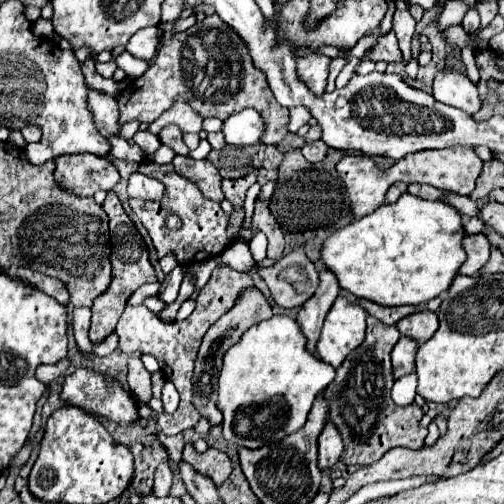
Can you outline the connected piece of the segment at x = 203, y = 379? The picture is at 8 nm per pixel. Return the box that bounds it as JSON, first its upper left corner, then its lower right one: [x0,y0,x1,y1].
[194,286,274,426]

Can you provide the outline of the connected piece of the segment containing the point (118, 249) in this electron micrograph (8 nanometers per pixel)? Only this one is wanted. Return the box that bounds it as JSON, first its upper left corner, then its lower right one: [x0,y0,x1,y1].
[90,190,156,342]

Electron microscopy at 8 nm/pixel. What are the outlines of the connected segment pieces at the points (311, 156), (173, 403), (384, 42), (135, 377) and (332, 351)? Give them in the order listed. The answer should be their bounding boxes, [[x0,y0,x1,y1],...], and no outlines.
[[302,140,328,162],[160,380,180,414],[372,32,402,62],[128,356,152,406],[316,296,368,368]]

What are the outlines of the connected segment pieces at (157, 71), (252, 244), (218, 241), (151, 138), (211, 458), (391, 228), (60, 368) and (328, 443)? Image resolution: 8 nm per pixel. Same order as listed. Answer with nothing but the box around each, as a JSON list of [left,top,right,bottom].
[[118,14,288,144],[249,232,267,262],[130,162,229,264],[134,132,162,156],[182,442,230,486],[322,192,466,306],[36,358,70,384],[318,420,342,468]]

